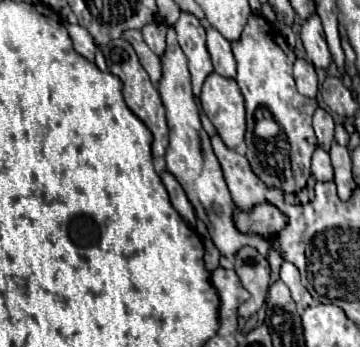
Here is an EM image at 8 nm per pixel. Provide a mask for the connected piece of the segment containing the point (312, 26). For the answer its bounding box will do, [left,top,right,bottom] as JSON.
[302,16,332,70]

